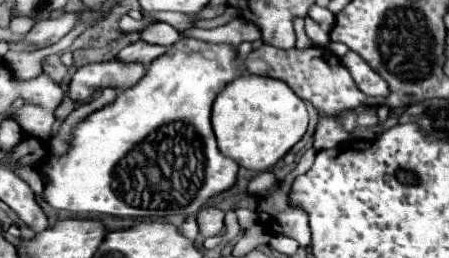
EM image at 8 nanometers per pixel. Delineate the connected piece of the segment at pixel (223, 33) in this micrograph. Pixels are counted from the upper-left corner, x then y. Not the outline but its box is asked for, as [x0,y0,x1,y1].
[184,18,260,46]

